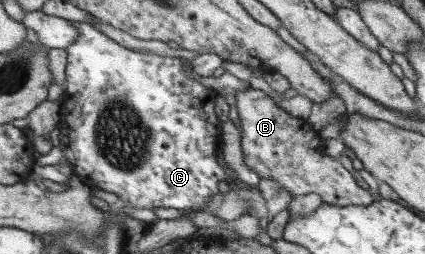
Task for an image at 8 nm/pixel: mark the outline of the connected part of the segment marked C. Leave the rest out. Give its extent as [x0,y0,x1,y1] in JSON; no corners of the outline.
[59,22,226,211]

